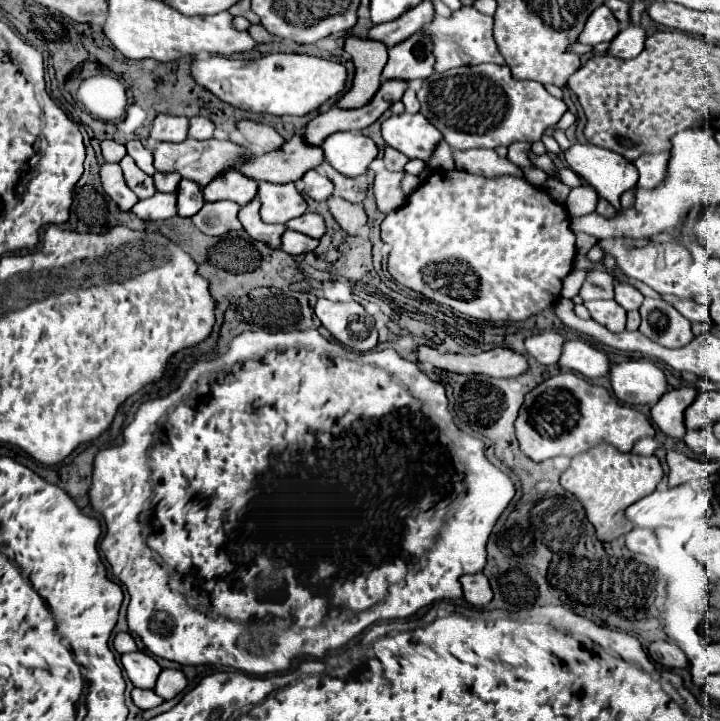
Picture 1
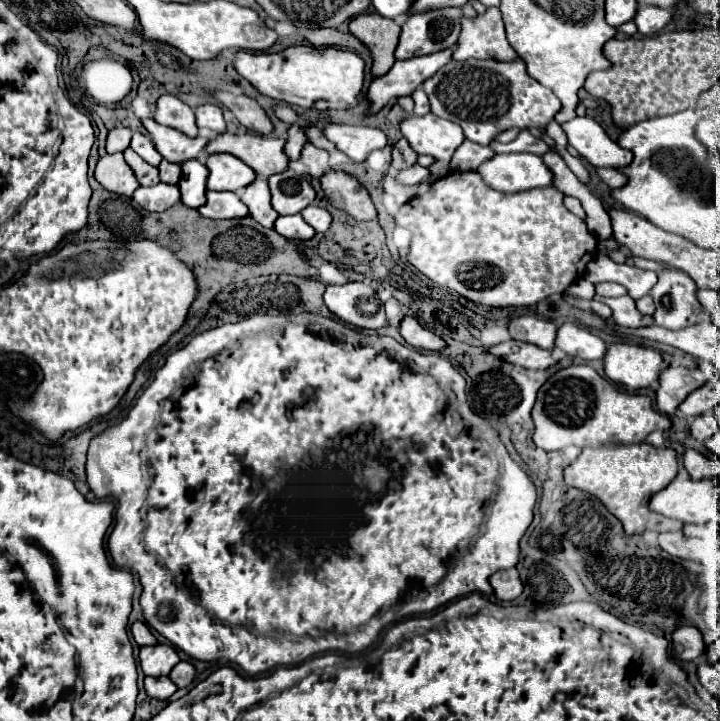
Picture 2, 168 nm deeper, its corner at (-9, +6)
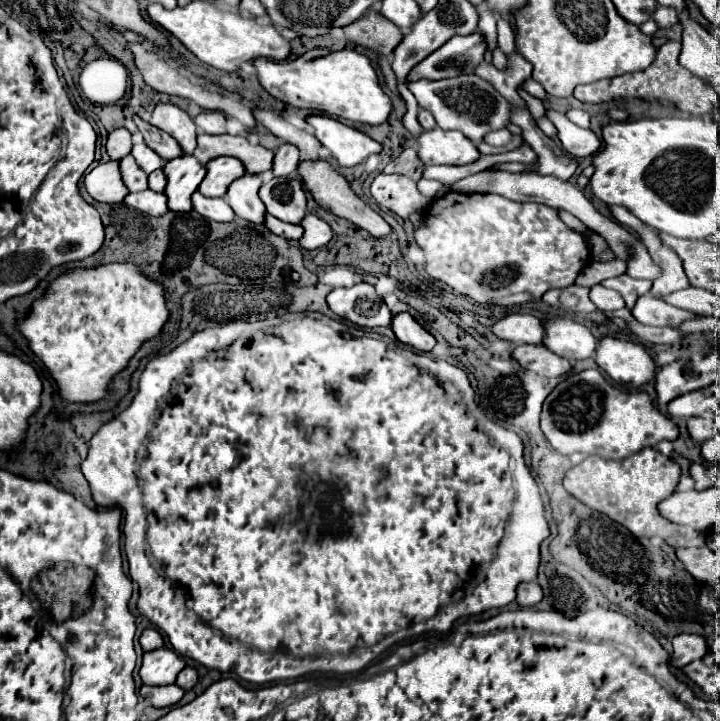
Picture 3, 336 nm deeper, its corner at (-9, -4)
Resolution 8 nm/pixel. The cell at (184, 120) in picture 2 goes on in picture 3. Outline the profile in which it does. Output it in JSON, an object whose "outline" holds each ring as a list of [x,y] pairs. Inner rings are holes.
{"outline":[[[157,104],[149,124],[171,134],[185,154],[193,154],[193,150],[197,146],[197,142],[195,142],[197,132],[195,132],[195,122],[189,118],[189,114],[185,110],[173,106],[173,104]]]}

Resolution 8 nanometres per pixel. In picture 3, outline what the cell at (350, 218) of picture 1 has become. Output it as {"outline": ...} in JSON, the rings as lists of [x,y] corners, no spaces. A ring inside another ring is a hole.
{"outline":[[[301,160],[299,166],[297,166],[297,172],[301,174],[301,178],[303,178],[307,190],[313,194],[315,202],[317,202],[321,208],[333,212],[333,214],[339,216],[339,218],[345,218],[345,220],[353,222],[355,226],[367,230],[367,232],[369,232],[371,236],[375,236],[375,238],[383,238],[383,236],[391,234],[393,228],[385,222],[385,218],[383,218],[379,212],[375,212],[371,206],[367,206],[367,204],[351,190],[349,182],[347,182],[339,172],[335,172],[335,170],[331,168],[329,162],[325,162],[325,160],[315,160],[315,162]]]}

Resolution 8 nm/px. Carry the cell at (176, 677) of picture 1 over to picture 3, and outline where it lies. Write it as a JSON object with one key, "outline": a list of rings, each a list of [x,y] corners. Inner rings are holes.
{"outline":[[[185,666],[179,676],[177,676],[177,684],[183,688],[183,690],[191,690],[195,684],[197,684],[197,670],[191,668],[191,666]]]}

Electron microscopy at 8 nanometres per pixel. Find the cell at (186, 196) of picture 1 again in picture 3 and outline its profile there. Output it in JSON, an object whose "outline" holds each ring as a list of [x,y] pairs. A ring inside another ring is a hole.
{"outline":[[[179,156],[165,162],[163,172],[167,176],[167,206],[173,212],[189,212],[193,208],[191,194],[199,188],[205,178],[205,166],[195,160],[195,156]]]}

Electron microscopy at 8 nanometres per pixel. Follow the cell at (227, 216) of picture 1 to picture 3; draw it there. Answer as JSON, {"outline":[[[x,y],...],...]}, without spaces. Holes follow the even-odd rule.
{"outline":[[[199,192],[193,196],[193,210],[215,222],[231,222],[235,218],[235,212],[231,212],[231,206],[225,202],[225,198],[207,198]]]}

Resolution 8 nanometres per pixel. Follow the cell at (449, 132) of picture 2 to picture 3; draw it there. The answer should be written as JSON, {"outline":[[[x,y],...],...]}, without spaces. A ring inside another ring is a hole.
{"outline":[[[429,130],[419,136],[419,158],[423,160],[425,166],[433,164],[471,164],[475,162],[481,154],[477,146],[467,140],[459,130]]]}

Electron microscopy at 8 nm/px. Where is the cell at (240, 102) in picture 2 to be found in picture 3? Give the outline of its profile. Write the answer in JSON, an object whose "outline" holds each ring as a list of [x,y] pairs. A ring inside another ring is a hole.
{"outline":[[[129,42],[129,48],[131,48],[133,56],[135,56],[135,64],[137,64],[137,68],[139,68],[143,80],[145,80],[153,90],[165,92],[165,94],[173,94],[173,96],[181,96],[181,98],[187,98],[187,100],[193,100],[193,102],[197,102],[197,104],[199,104],[201,108],[205,108],[205,110],[219,110],[219,112],[223,112],[223,114],[227,114],[227,116],[237,118],[245,128],[255,128],[257,122],[255,122],[255,118],[253,118],[253,112],[251,112],[247,106],[239,104],[239,102],[233,100],[233,98],[223,98],[223,96],[219,96],[219,94],[215,94],[215,92],[209,92],[209,90],[205,90],[205,88],[193,84],[193,80],[189,80],[185,72],[171,68],[171,64],[163,64],[163,60],[159,60],[159,56],[151,56],[151,52],[147,52],[147,48],[143,48],[143,44],[131,44],[131,42]]]}

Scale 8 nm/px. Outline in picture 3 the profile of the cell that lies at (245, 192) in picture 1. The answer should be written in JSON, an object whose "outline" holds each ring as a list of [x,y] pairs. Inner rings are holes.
{"outline":[[[219,156],[211,162],[207,162],[207,174],[199,186],[199,192],[209,198],[225,196],[229,184],[245,174],[245,168],[241,160],[233,156]]]}

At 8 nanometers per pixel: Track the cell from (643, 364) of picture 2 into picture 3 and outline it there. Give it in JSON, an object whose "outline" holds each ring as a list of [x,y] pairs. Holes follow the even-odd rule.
{"outline":[[[605,336],[597,342],[595,362],[603,368],[617,384],[639,388],[651,382],[655,376],[655,364],[641,344]]]}

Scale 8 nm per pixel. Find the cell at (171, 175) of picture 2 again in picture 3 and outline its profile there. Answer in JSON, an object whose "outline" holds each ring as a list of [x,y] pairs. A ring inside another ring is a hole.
{"outline":[[[155,170],[155,172],[149,174],[149,188],[151,188],[153,192],[163,192],[165,184],[167,184],[167,180],[165,180],[163,170]]]}

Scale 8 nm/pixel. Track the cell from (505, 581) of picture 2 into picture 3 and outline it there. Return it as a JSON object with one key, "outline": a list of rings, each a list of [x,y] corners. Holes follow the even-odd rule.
{"outline":[[[523,582],[517,588],[517,604],[523,608],[531,608],[543,600],[543,590],[537,582]]]}

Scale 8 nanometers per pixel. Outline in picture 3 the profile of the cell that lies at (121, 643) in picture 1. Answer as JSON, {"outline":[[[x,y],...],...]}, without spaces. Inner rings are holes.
{"outline":[[[147,628],[147,630],[143,630],[143,634],[141,634],[141,638],[139,638],[139,644],[141,644],[141,648],[143,648],[145,652],[149,652],[149,650],[161,648],[161,646],[163,646],[163,638],[161,638],[161,634],[159,634],[157,630]]]}

